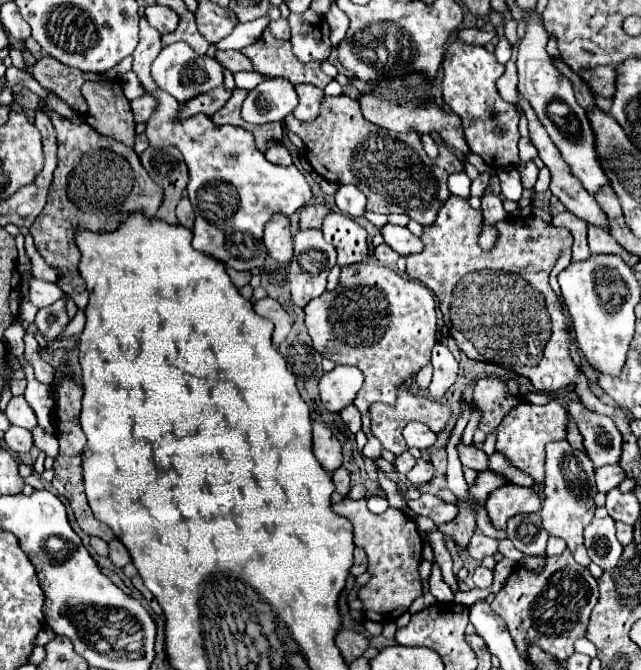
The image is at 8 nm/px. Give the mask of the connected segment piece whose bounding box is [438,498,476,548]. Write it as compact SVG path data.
M458 498L456 518L452 522L446 522L444 526L438 526L438 528L444 536L452 536L460 548L466 548L474 530L476 530L476 512L464 498Z

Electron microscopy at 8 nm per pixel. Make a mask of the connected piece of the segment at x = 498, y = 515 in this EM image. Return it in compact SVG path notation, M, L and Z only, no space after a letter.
M502 486L492 492L486 500L486 512L490 518L490 524L496 530L504 532L506 520L516 514L532 514L540 512L540 500L538 494L532 488L522 486Z

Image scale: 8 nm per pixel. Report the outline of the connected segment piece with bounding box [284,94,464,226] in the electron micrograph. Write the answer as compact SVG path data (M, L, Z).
M326 96L320 116L314 122L300 122L288 116L286 126L304 142L312 168L334 184L354 184L368 198L368 210L380 214L406 214L422 226L432 226L440 206L450 198L448 176L464 170L462 160L442 142L440 158L430 158L416 132L392 134L364 120L358 100L350 96Z

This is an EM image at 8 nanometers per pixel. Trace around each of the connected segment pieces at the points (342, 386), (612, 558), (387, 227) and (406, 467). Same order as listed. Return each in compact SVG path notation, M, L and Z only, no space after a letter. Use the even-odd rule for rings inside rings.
M336 366L320 378L320 400L330 412L340 412L354 402L362 382L364 376L356 366Z
M594 518L592 524L584 530L584 540L588 548L588 556L594 564L602 570L612 570L622 554L622 544L616 540L614 520L608 518Z
M384 224L380 228L380 234L384 236L384 242L396 250L400 256L406 256L406 254L418 254L424 244L420 242L418 236L414 236L408 228L404 226L394 226L394 224Z
M406 450L406 452L402 452L400 456L396 456L396 460L392 462L392 466L394 466L394 470L398 472L398 474L406 474L406 472L410 472L412 468L414 468L414 464L416 464L416 458Z

